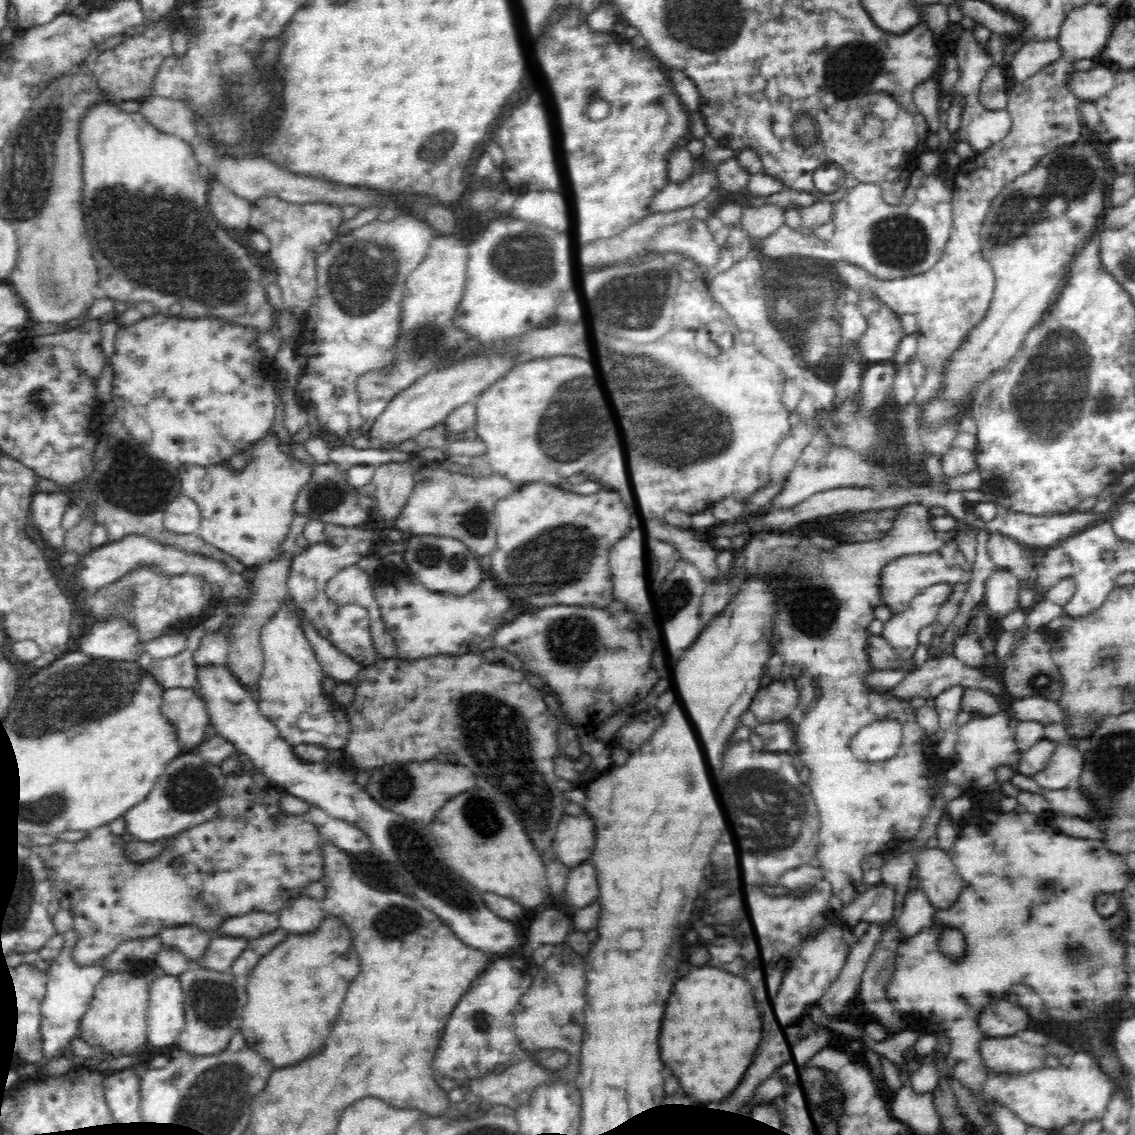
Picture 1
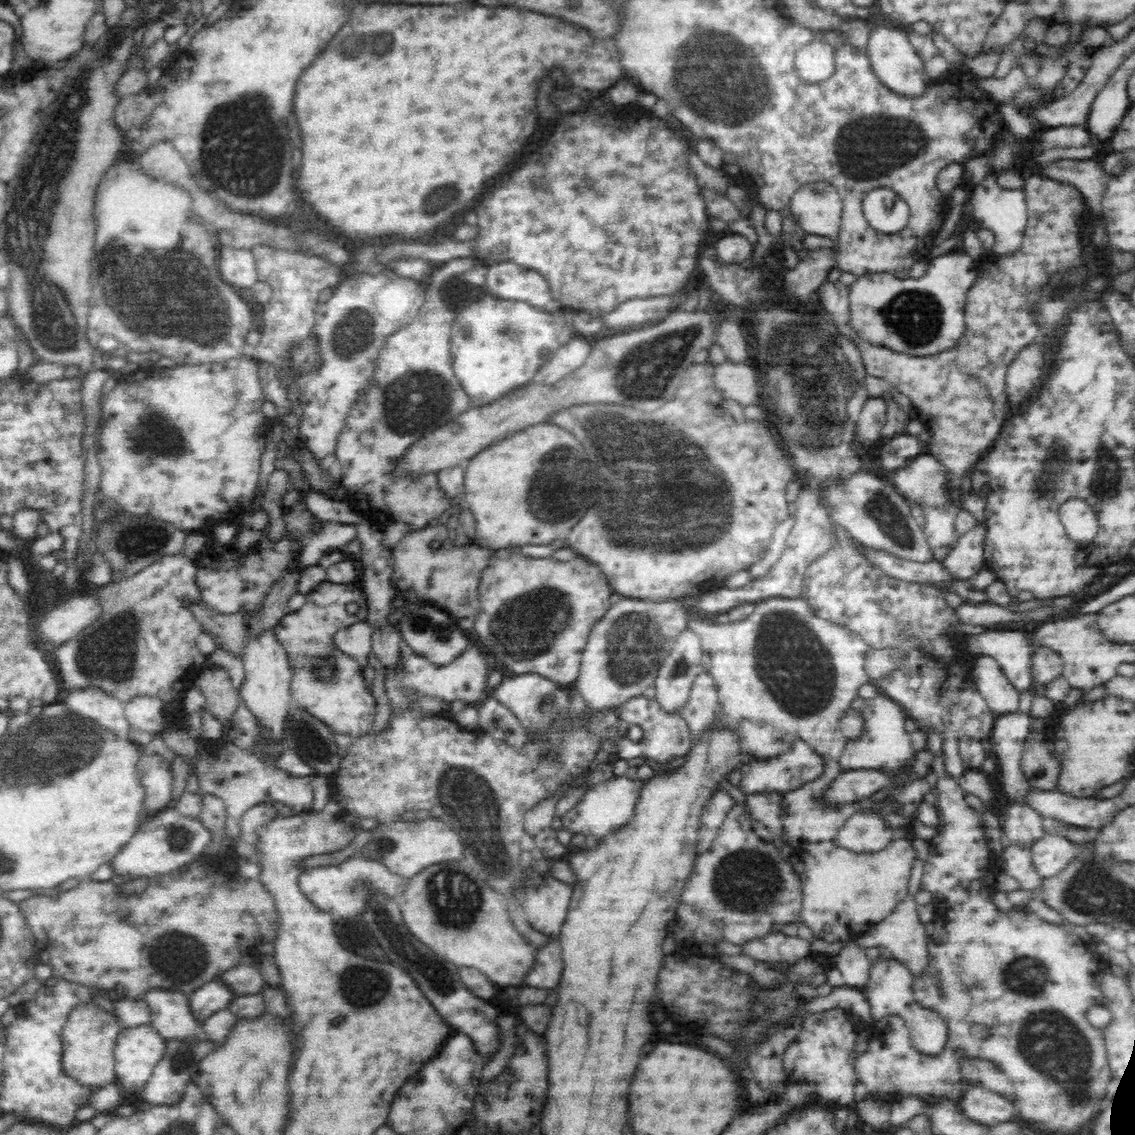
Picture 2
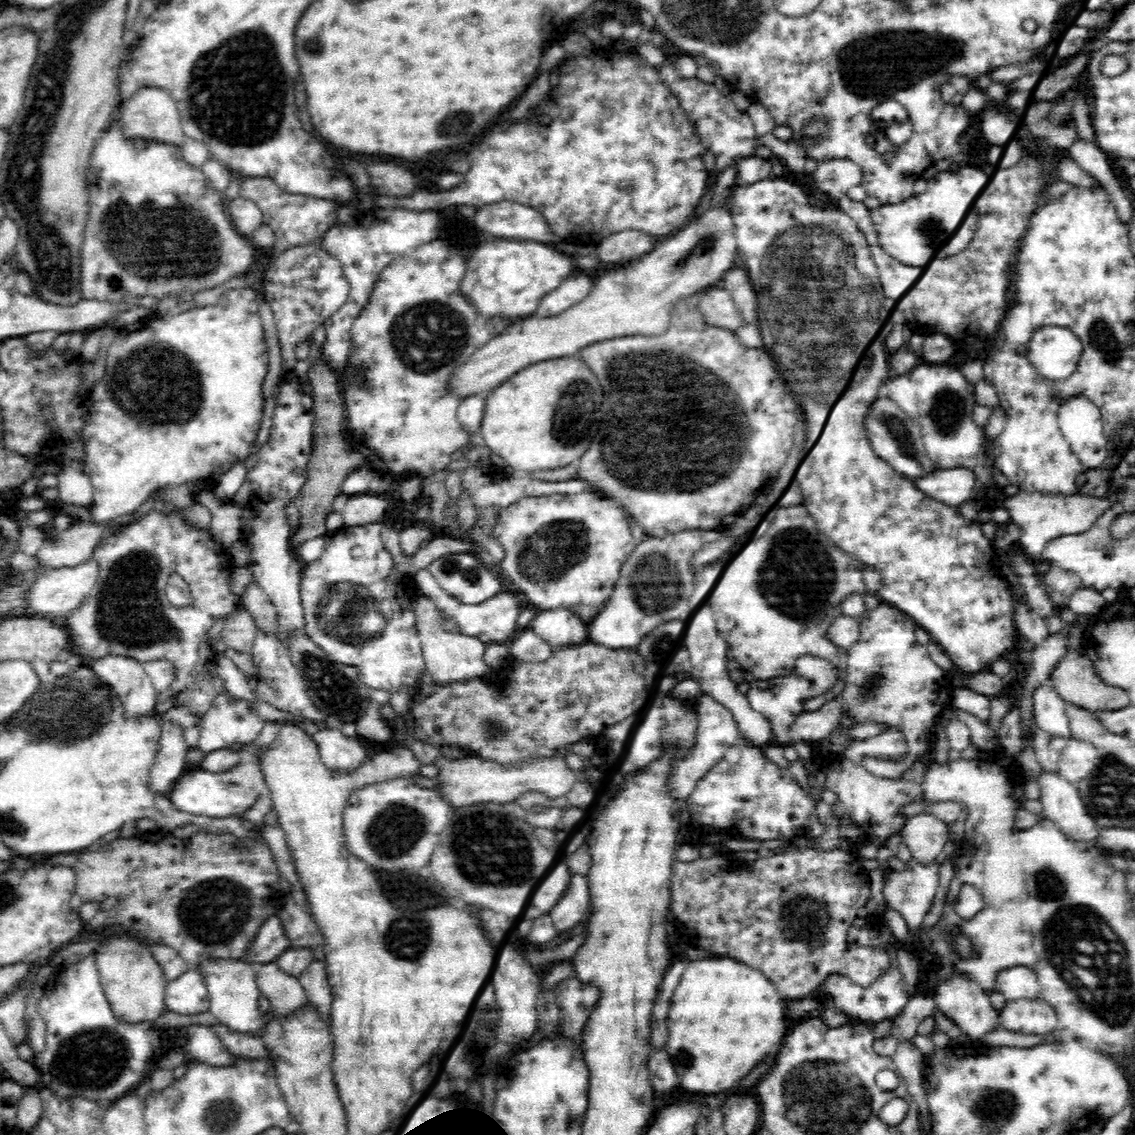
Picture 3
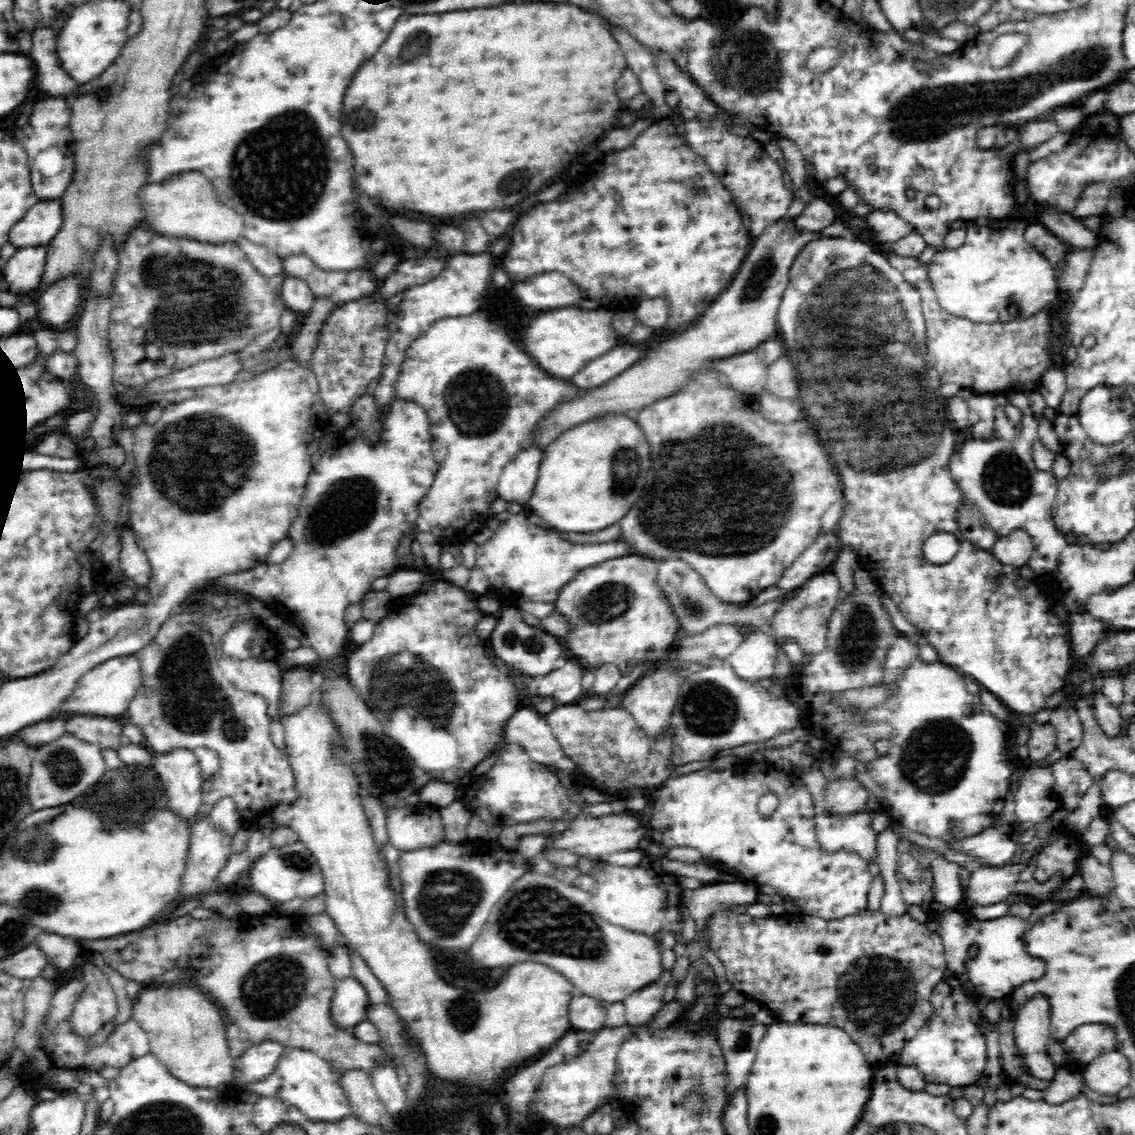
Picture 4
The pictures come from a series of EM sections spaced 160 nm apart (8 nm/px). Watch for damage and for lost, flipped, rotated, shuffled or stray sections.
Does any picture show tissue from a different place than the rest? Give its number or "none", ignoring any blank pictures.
none

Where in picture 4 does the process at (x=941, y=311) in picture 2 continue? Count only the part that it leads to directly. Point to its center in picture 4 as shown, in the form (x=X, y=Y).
(x=996, y=277)

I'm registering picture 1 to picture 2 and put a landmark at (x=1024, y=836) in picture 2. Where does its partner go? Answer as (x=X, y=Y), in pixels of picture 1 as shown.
(x=1038, y=747)

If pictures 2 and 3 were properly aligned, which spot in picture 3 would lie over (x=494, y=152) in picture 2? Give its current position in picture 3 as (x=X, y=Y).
(x=488, y=88)

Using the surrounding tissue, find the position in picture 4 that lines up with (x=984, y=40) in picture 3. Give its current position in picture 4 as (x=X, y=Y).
(x=1016, y=94)

